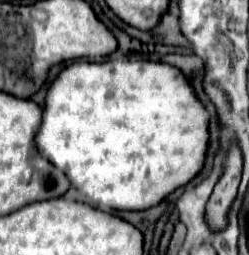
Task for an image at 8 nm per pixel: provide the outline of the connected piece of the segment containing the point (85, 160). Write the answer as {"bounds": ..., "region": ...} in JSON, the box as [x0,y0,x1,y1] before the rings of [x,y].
{"bounds":[35,59,209,211],"region":[[[111,59],[105,63],[75,61],[65,67],[49,87],[43,113],[45,117],[35,139],[39,151],[67,173],[73,187],[77,187],[89,203],[101,205],[105,211],[155,207],[169,193],[187,185],[205,165],[209,113],[183,71],[167,63],[145,59]]]}

